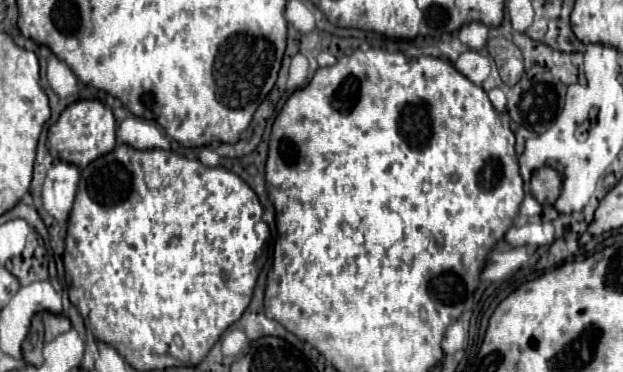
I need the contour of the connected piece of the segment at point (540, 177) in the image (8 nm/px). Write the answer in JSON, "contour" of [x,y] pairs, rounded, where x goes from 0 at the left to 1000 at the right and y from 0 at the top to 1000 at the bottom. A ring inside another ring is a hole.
{"contour":[[[868,449],[852,476],[852,519],[865,546],[891,546],[900,519],[900,470],[888,449]]]}

